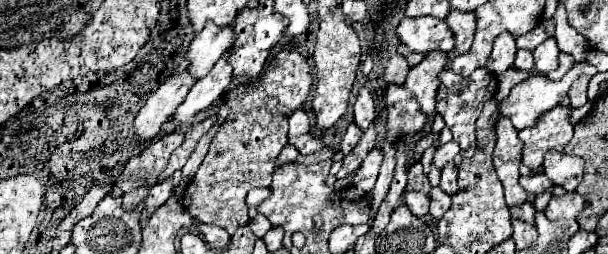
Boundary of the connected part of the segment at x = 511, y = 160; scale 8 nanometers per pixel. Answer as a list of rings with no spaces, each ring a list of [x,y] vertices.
[[[507,117],[497,121],[497,145],[493,151],[493,165],[505,189],[505,201],[509,207],[521,205],[527,199],[527,193],[519,185],[519,167],[521,167],[521,147],[523,143],[517,137],[517,129]]]

